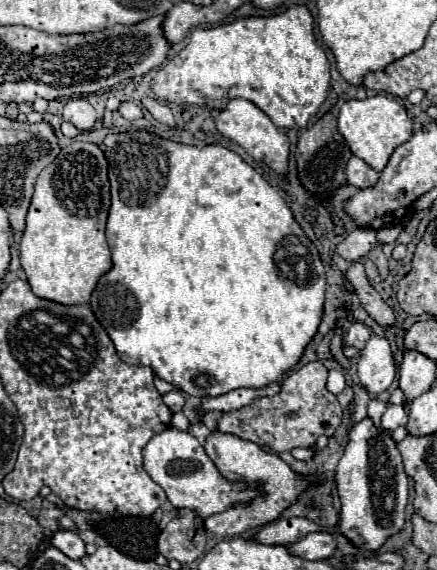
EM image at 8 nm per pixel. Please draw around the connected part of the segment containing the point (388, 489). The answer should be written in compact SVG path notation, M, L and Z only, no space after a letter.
M370 417L358 421L348 433L344 455L336 467L336 487L342 501L340 531L356 547L376 551L390 535L404 527L408 477L404 473L402 457L392 437L378 429Z

